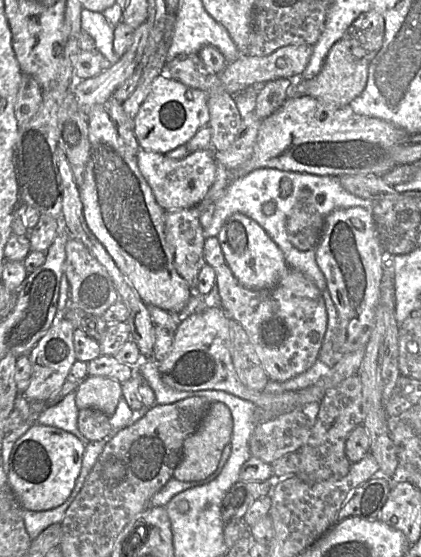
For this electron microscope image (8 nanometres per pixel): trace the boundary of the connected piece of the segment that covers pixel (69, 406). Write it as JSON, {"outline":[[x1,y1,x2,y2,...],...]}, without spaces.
{"outline":[[71,391,55,405,47,406,38,418,42,425,63,429,75,435,85,446,90,442,78,428,79,409,76,405,76,393]]}

